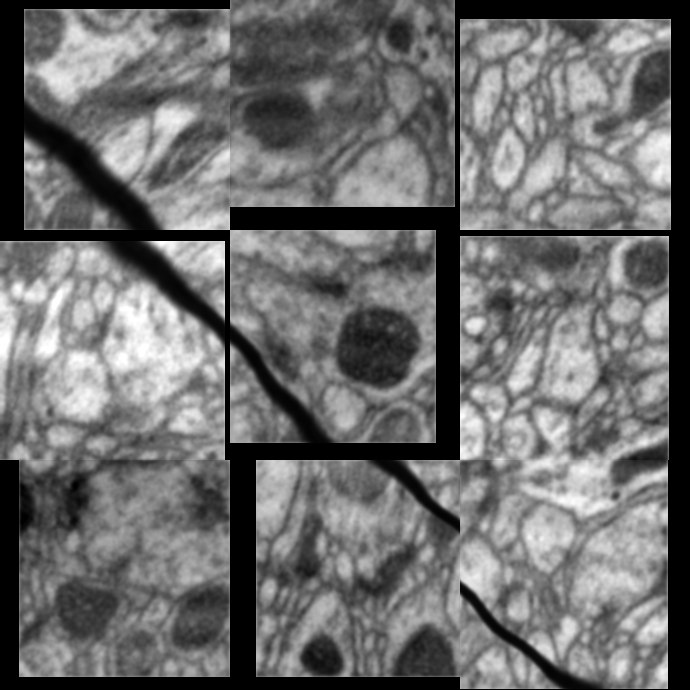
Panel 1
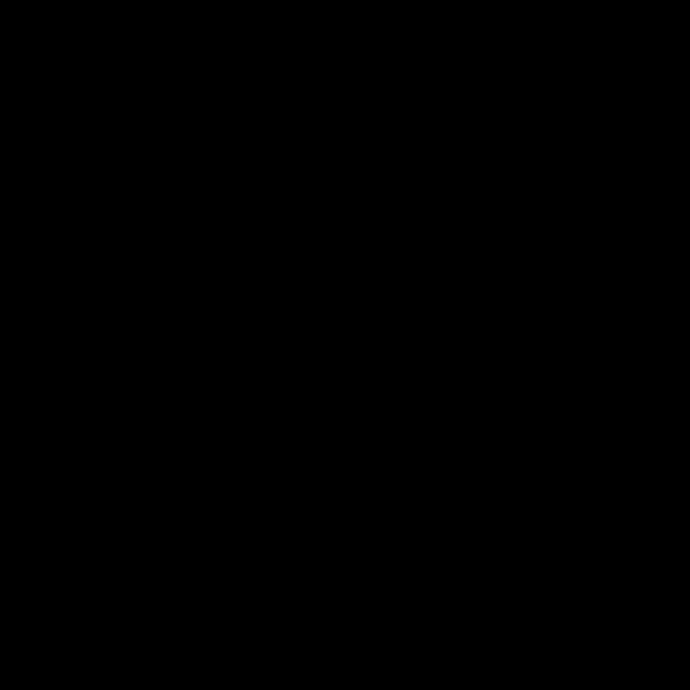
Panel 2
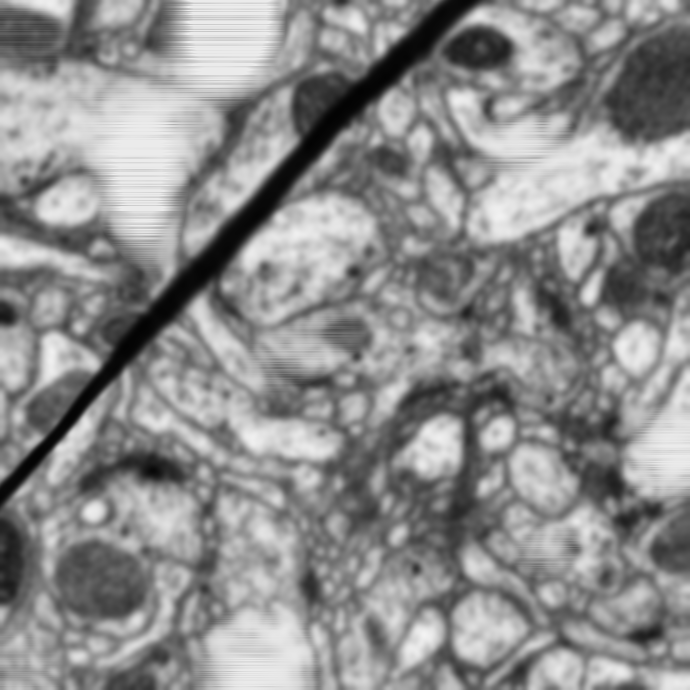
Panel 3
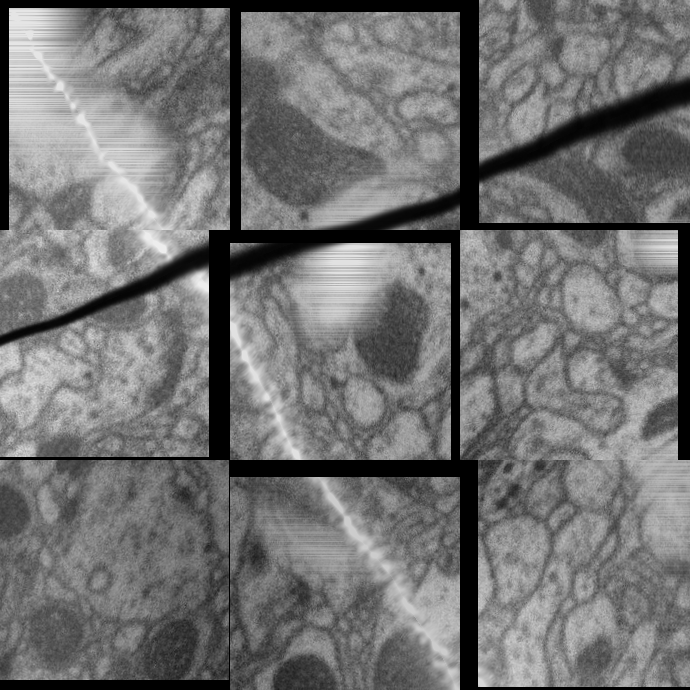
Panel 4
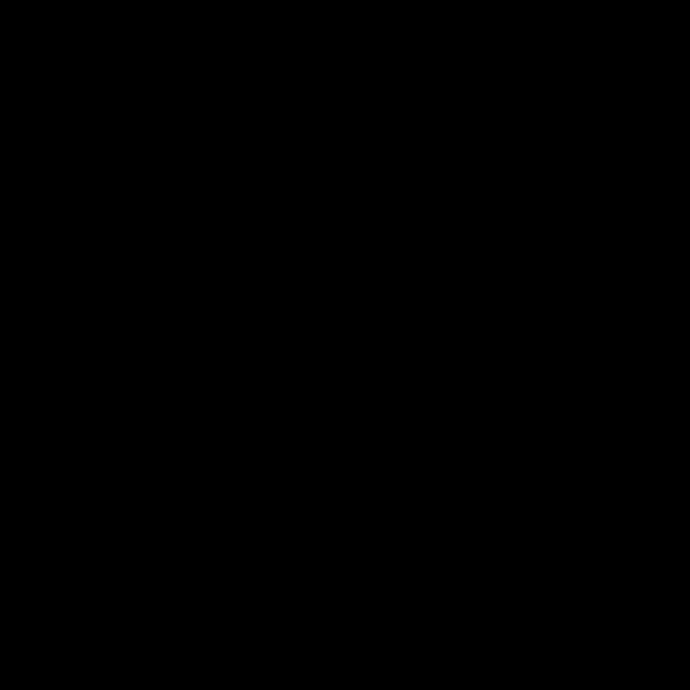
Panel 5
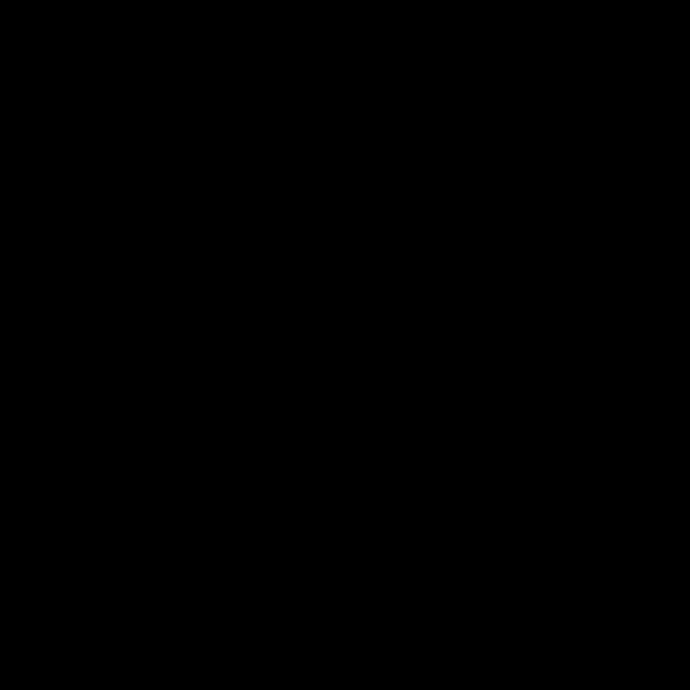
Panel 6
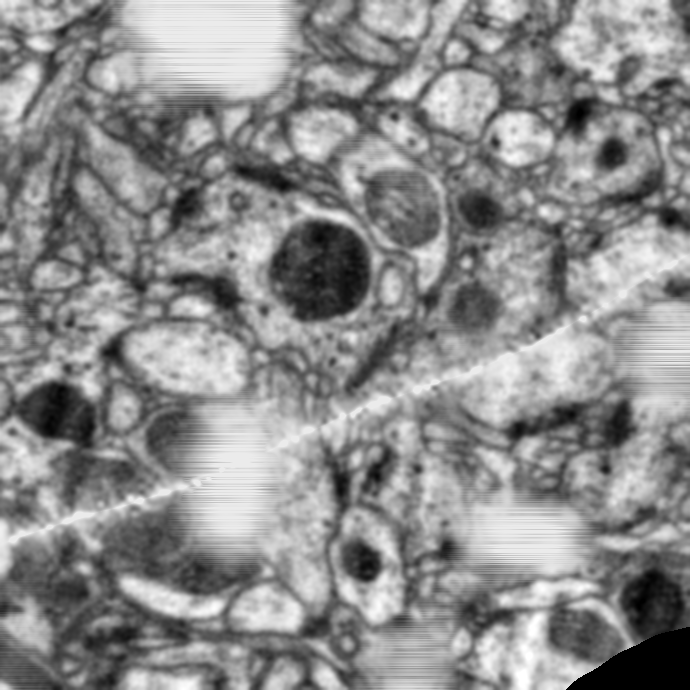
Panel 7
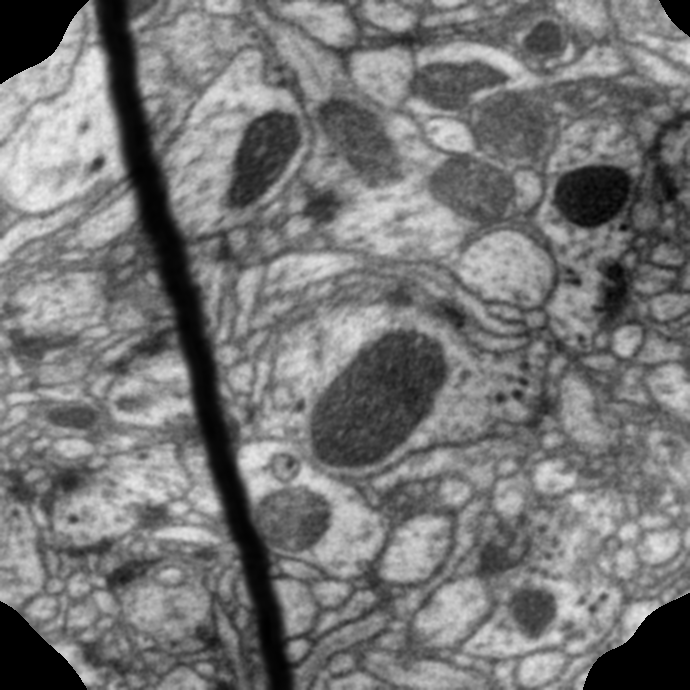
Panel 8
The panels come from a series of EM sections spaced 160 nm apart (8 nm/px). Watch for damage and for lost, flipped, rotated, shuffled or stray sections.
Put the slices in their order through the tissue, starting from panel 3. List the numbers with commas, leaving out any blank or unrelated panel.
3, 4, 1, 7, 8

